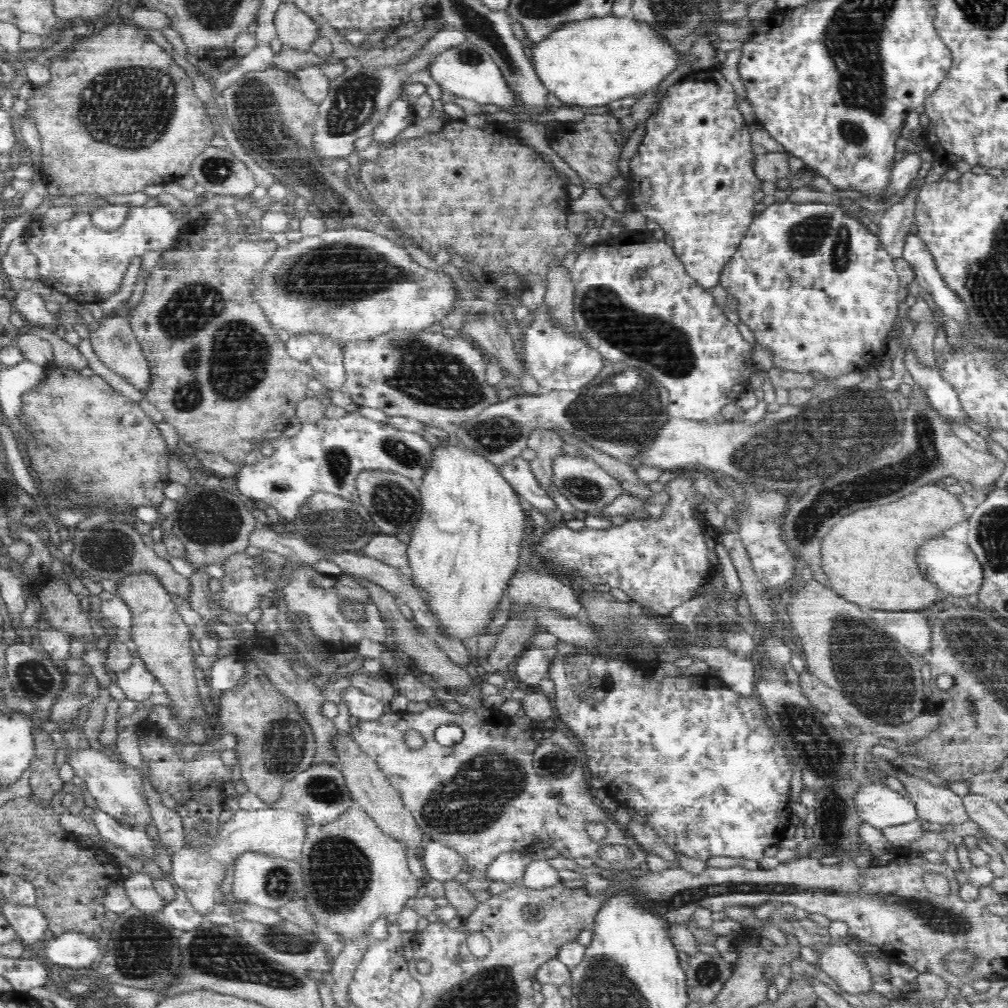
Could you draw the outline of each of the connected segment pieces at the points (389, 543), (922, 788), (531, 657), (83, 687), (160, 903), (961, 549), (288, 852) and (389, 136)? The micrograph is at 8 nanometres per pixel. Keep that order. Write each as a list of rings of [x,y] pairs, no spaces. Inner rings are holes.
[[[378,533],[361,548],[361,554],[380,560],[386,564],[402,569],[404,575],[410,576],[407,545],[396,538],[395,534]]]
[[[896,768],[896,776],[905,786],[907,796],[915,804],[919,818],[938,824],[960,824],[969,820],[962,797],[948,787],[933,786],[926,779]]]
[[[529,646],[513,663],[512,675],[518,678],[522,684],[535,687],[545,677],[550,676],[550,662],[559,655],[556,647]]]
[[[65,674],[64,690],[52,705],[48,719],[52,722],[64,722],[69,725],[82,706],[90,704],[98,698],[101,687],[97,679],[91,675],[81,677],[74,674]]]
[[[144,872],[131,873],[124,877],[124,888],[126,893],[138,911],[146,914],[162,911],[165,907],[165,901],[154,889],[153,879]]]
[[[940,536],[938,538],[938,544],[930,544],[930,546],[922,546],[924,550],[922,550],[922,560],[918,562],[918,564],[922,564],[922,566],[918,566],[922,568],[922,572],[930,572],[930,574],[926,574],[926,576],[930,576],[930,580],[934,580],[936,584],[938,584],[938,588],[940,590],[944,590],[945,592],[950,592],[949,595],[956,596],[970,596],[971,594],[976,594],[980,590],[980,584],[983,583],[983,570],[980,564],[980,561],[976,558],[976,555],[971,552],[971,548],[966,546],[966,544],[954,544],[952,540],[941,540]]]
[[[277,808],[242,810],[224,822],[213,836],[202,836],[205,841],[197,848],[182,848],[172,856],[172,879],[176,886],[187,892],[192,907],[202,916],[217,909],[215,899],[219,886],[226,876],[228,868],[235,865],[238,856],[251,850],[262,854],[273,854],[286,860],[299,860],[302,856],[303,842],[306,838],[306,827],[309,821],[303,814]]]
[[[400,96],[394,98],[384,120],[376,127],[372,134],[372,144],[394,142],[395,137],[414,122],[415,116],[410,104]]]

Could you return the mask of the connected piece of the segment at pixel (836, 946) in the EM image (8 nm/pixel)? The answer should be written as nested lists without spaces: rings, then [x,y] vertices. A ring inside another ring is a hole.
[[[833,942],[821,952],[818,966],[848,994],[867,994],[873,989],[872,973],[864,958],[843,942]]]

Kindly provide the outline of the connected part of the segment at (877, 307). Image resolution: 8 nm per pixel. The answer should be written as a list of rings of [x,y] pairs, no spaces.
[[[786,199],[784,202],[775,202],[772,206],[768,206],[762,211],[762,214],[758,214],[751,220],[746,236],[743,236],[734,256],[730,257],[722,269],[719,284],[727,294],[732,294],[738,300],[738,321],[746,324],[754,332],[757,344],[771,352],[776,368],[811,373],[822,378],[833,378],[850,374],[850,372],[875,369],[883,359],[887,359],[885,347],[889,340],[888,334],[898,316],[898,290],[900,290],[901,284],[899,273],[895,270],[894,259],[885,251],[878,236],[864,227],[851,210],[843,208],[836,201],[822,202],[818,200],[796,204],[790,199]]]

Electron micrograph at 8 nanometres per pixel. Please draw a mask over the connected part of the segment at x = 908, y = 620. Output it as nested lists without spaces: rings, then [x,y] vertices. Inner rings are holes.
[[[872,609],[871,617],[888,635],[902,642],[912,654],[923,655],[930,644],[930,627],[925,616],[916,610]]]

